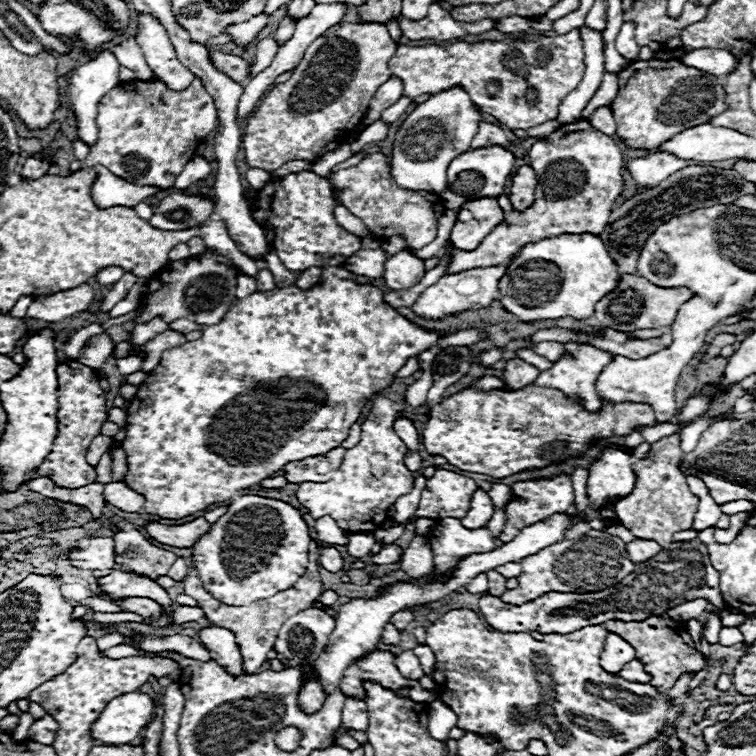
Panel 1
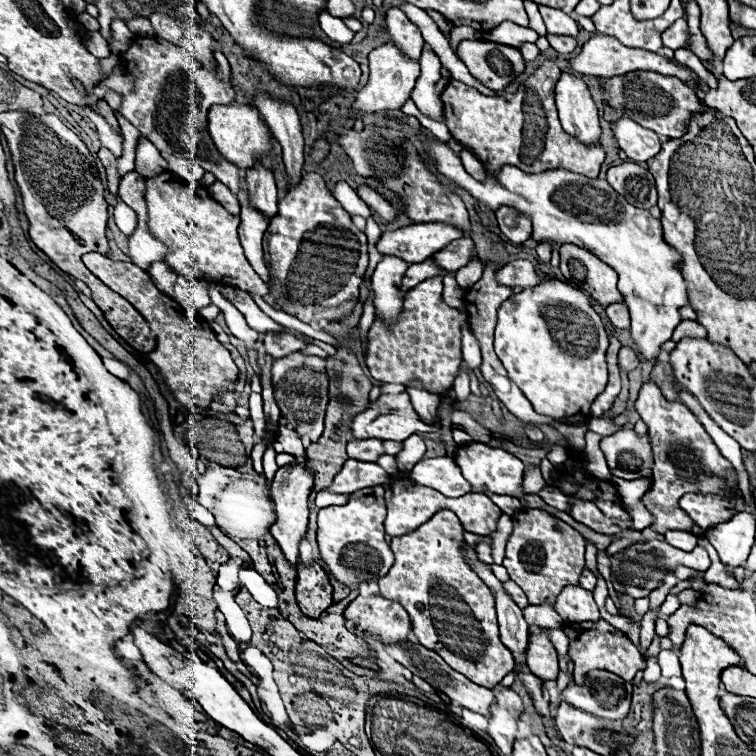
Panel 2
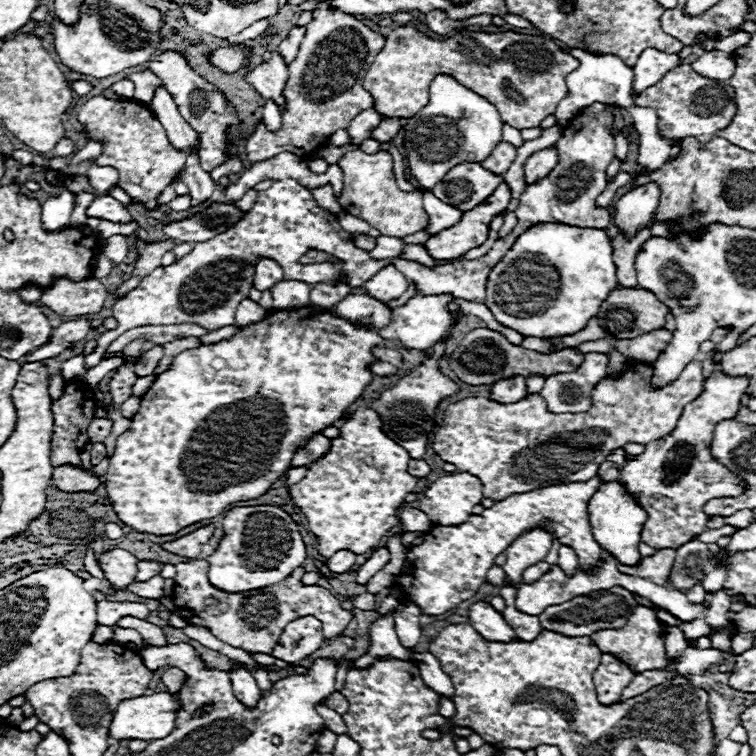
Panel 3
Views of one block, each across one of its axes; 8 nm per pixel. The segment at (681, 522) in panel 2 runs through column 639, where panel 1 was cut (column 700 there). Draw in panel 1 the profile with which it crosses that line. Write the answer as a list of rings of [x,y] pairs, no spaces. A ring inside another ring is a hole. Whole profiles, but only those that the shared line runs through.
[[[694,396],[694,398],[686,400],[686,404],[684,404],[682,412],[680,412],[680,418],[684,422],[690,422],[694,416],[698,416],[698,414],[702,414],[706,410],[708,410],[708,398],[706,396]]]

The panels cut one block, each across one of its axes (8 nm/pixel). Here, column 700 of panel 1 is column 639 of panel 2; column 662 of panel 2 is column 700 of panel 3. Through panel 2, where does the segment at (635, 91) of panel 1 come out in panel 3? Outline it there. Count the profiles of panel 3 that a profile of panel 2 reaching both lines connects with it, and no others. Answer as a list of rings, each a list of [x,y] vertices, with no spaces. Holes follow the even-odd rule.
[[[680,64],[674,70],[670,70],[658,84],[650,86],[642,96],[634,98],[634,104],[648,106],[658,112],[658,128],[662,138],[666,140],[714,134],[718,130],[724,130],[736,114],[734,88],[696,74],[690,68],[690,64]]]

